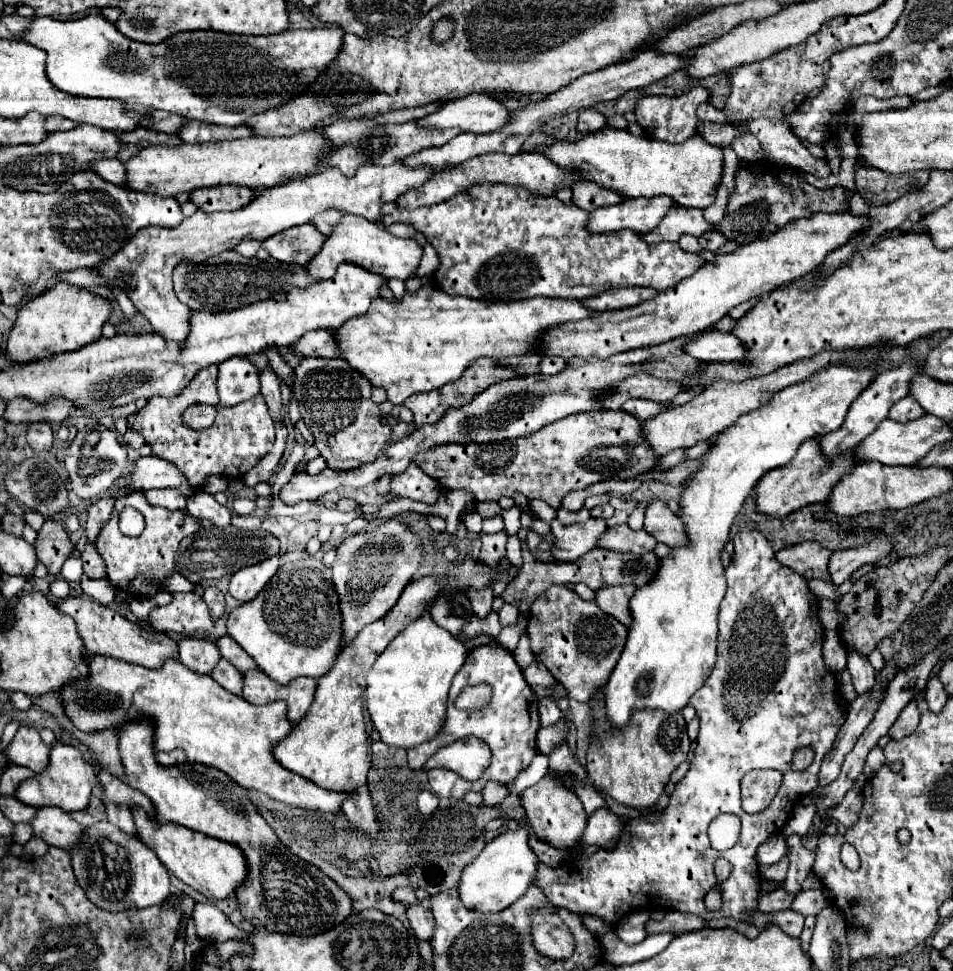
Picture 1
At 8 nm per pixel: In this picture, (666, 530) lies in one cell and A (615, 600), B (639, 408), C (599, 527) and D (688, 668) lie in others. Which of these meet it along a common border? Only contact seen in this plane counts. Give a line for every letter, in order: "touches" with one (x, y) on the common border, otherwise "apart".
A: apart
B: apart
C: apart
D: touches (686, 533)

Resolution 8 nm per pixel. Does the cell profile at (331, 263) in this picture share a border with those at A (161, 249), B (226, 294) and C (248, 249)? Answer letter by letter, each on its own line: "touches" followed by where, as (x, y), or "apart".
A: touches (362, 216)
B: touches (312, 272)
C: apart

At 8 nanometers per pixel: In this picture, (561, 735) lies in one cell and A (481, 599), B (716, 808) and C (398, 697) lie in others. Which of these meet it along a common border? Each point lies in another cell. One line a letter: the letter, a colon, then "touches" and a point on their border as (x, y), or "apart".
A: apart
B: apart
C: apart

